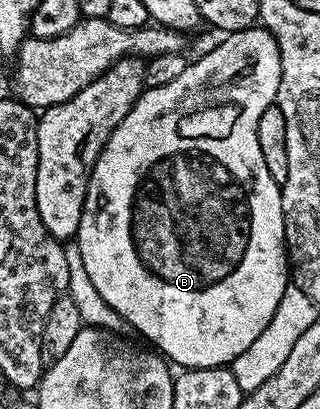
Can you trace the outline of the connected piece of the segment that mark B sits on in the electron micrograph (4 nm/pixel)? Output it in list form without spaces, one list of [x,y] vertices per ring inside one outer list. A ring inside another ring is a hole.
[[[253,26],[241,32],[229,32],[217,48],[209,50],[205,56],[193,59],[174,82],[166,86],[145,88],[134,102],[130,114],[118,122],[110,134],[102,154],[97,158],[92,173],[88,175],[88,189],[82,206],[80,225],[74,237],[74,245],[80,251],[80,264],[92,283],[92,288],[125,320],[133,324],[149,345],[155,346],[173,365],[181,364],[181,369],[223,368],[231,365],[238,354],[250,350],[254,338],[270,326],[282,294],[290,286],[288,250],[284,246],[284,215],[282,214],[281,185],[270,178],[262,150],[258,147],[258,118],[262,110],[275,104],[278,86],[282,78],[282,58],[278,42],[263,26]]]

